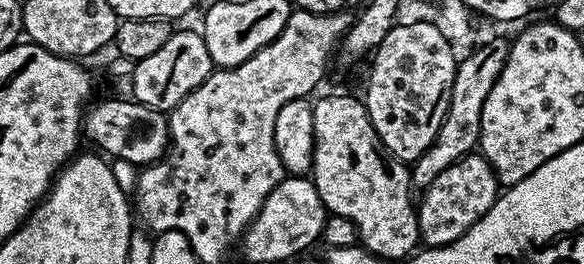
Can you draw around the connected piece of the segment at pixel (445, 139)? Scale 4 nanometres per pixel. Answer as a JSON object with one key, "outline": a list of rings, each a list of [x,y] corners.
{"outline":[[[491,39],[488,43],[480,42],[471,55],[458,61],[453,81],[453,93],[449,97],[449,109],[445,113],[445,121],[441,121],[441,129],[437,129],[437,137],[433,137],[433,145],[421,153],[419,159],[414,160],[411,171],[411,186],[424,189],[449,165],[458,159],[463,159],[476,150],[481,129],[481,109],[485,105],[485,97],[489,97],[489,89],[497,81],[501,69],[507,60],[508,40]]]}

